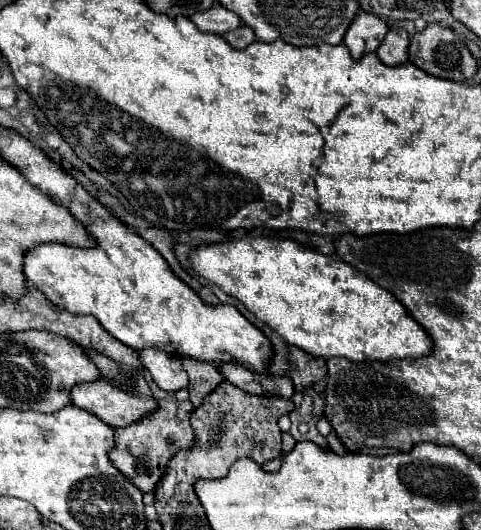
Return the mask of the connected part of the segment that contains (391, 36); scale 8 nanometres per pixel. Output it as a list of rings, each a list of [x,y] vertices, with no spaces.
[[[390,26],[388,36],[384,38],[376,54],[386,66],[400,66],[408,62],[408,44],[410,44],[410,38],[406,30],[400,26]]]

